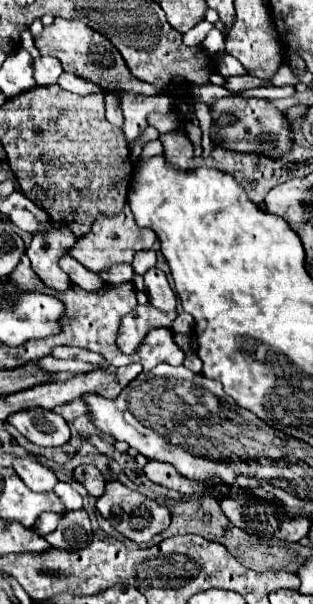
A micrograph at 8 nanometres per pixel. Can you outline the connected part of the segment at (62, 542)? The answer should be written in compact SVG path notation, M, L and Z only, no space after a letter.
M69 510L57 524L57 528L43 536L53 548L61 550L79 550L85 548L91 538L91 522L85 510Z

